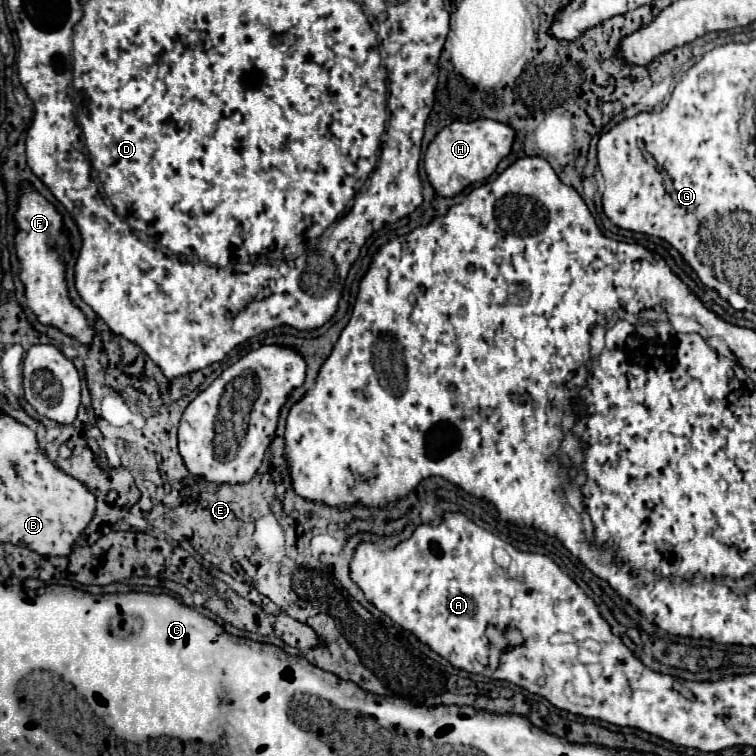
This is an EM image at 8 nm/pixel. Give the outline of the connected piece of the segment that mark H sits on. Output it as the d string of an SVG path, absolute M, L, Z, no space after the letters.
M474 120L474 122L452 122L442 128L430 142L424 156L424 170L428 182L438 196L456 196L466 186L486 180L498 162L508 156L514 142L514 130L496 120Z

